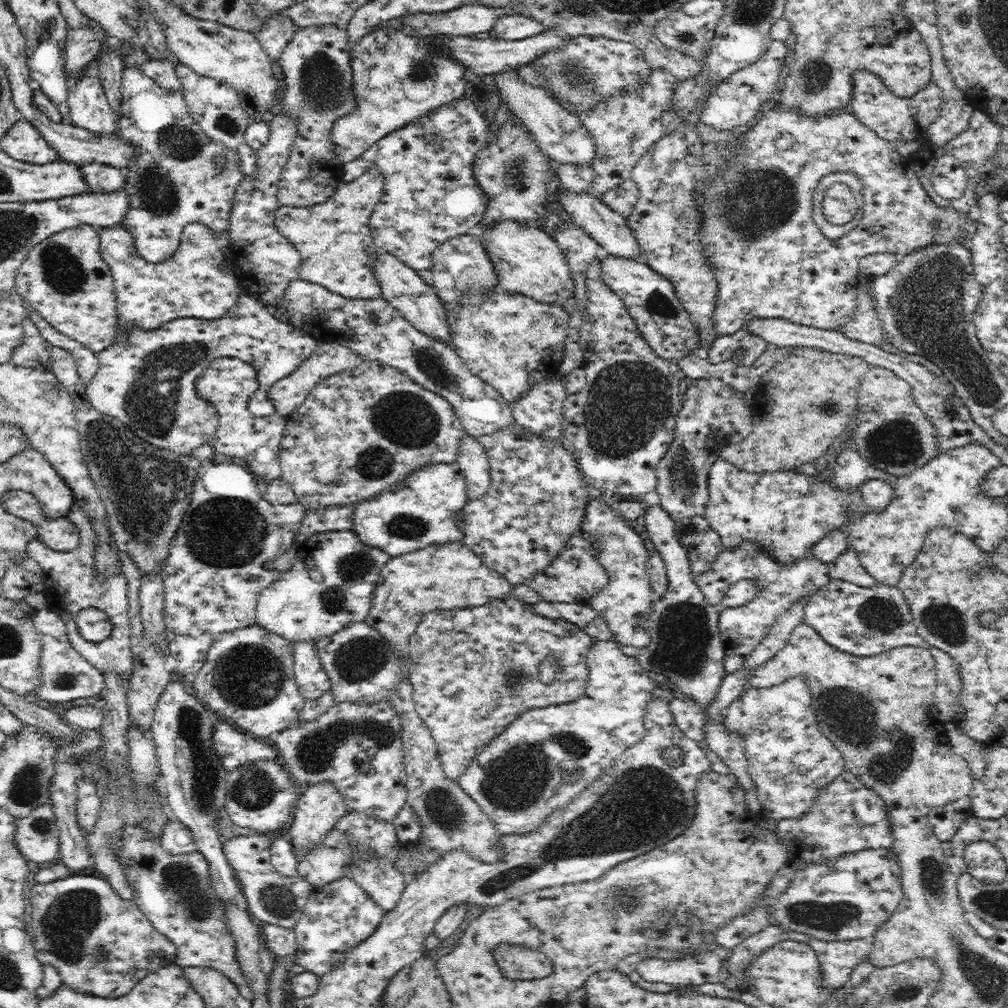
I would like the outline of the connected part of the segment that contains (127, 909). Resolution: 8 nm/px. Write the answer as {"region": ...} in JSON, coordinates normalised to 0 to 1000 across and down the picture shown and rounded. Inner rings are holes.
{"region":[[[73,868],[63,872],[40,875],[32,885],[32,919],[35,948],[43,958],[52,957],[60,965],[63,976],[91,988],[119,990],[139,976],[150,964],[175,954],[175,938],[157,925],[131,892],[120,892],[104,871]],[[101,945],[101,950],[95,951]]]}

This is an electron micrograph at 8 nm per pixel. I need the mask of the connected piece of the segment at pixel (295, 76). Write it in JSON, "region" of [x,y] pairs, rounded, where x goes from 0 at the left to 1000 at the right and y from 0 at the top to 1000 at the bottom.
{"region":[[[333,25],[296,27],[280,50],[276,63],[283,75],[280,114],[294,116],[296,135],[276,179],[278,203],[308,205],[323,200],[339,181],[340,163],[332,157],[329,124],[355,105],[350,90],[349,46],[343,28]]]}

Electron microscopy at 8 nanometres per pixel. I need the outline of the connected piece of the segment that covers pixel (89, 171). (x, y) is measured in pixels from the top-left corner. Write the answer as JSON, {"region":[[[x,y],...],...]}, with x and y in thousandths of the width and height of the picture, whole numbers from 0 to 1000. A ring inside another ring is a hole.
{"region":[[[87,161],[80,165],[89,191],[108,192],[117,190],[124,186],[124,170],[99,161]]]}

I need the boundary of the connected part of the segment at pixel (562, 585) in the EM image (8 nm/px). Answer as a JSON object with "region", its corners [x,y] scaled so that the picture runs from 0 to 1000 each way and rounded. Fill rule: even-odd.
{"region":[[[577,524],[569,526],[567,532],[563,534],[563,546],[556,548],[554,554],[544,563],[530,569],[530,573],[522,578],[542,597],[583,599],[584,595],[604,576],[603,568],[592,553],[593,541],[592,534],[579,528]]]}

